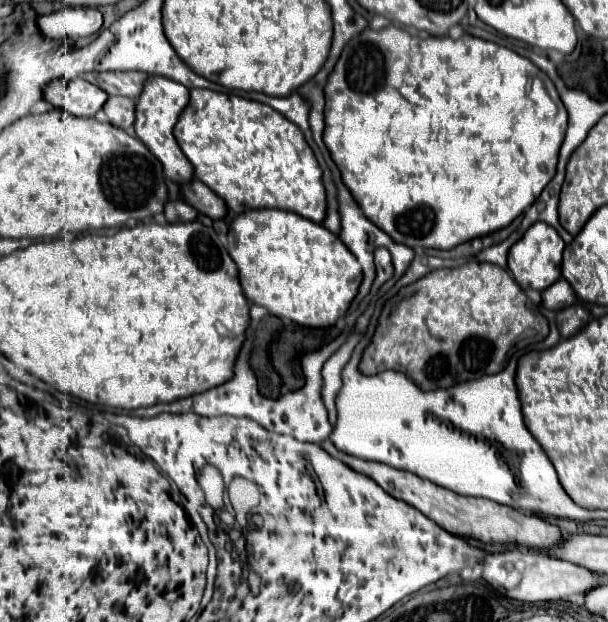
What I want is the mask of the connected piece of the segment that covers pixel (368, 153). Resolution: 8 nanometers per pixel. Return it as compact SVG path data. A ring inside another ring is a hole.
M387 26L389 30L371 30L367 28L363 34L355 36L341 52L341 58L335 70L329 76L325 98L329 108L325 108L325 144L341 170L345 186L353 192L353 198L361 204L365 216L373 220L383 232L387 232L393 240L409 246L409 248L437 248L451 250L463 242L473 238L487 236L509 226L519 214L523 214L543 192L543 188L553 180L557 172L559 148L565 140L567 132L567 110L559 98L559 92L551 78L537 68L531 60L519 56L517 52L497 46L495 42L487 42L475 38L471 34L463 34L459 40L451 40L449 36L429 36L417 38L407 30L397 26Z

